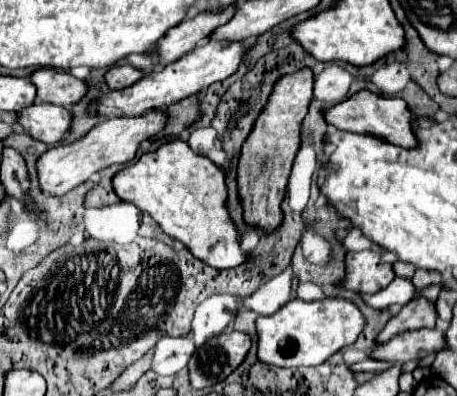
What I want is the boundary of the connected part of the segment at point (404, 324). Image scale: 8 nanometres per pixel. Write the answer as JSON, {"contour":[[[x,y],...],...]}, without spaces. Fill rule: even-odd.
{"contour":[[[425,297],[419,299],[411,299],[407,305],[401,307],[401,311],[397,315],[393,315],[389,319],[389,323],[385,325],[385,329],[377,335],[375,343],[385,343],[389,341],[393,335],[405,333],[405,331],[417,331],[421,327],[435,327],[437,321],[437,313],[435,313],[435,305],[431,301],[427,301]]]}

